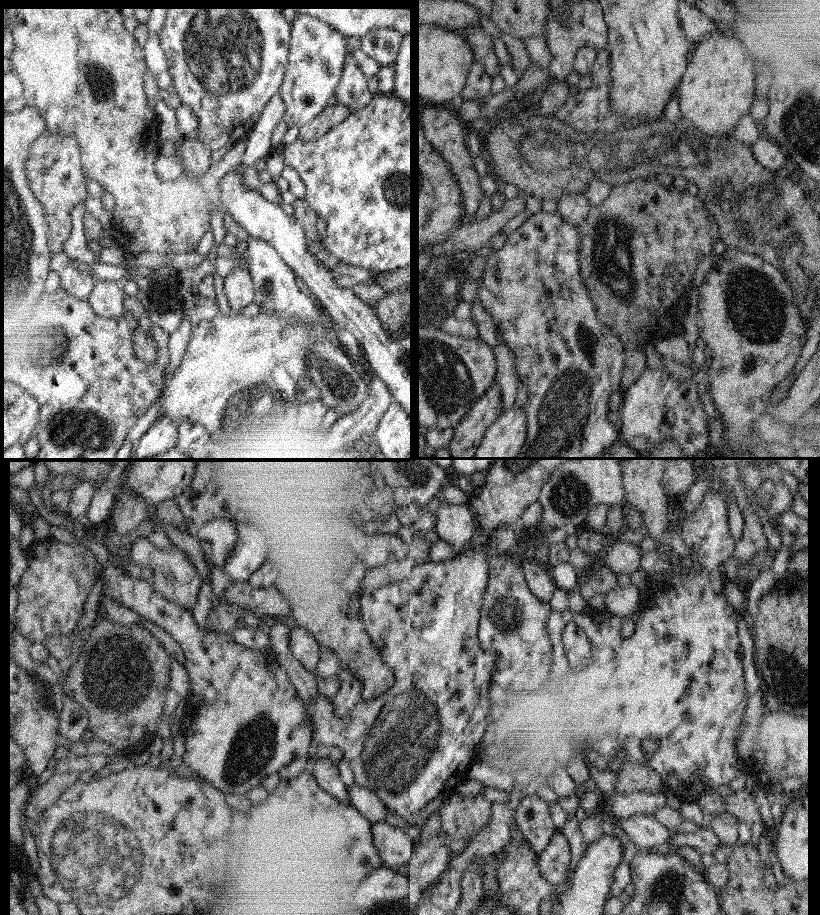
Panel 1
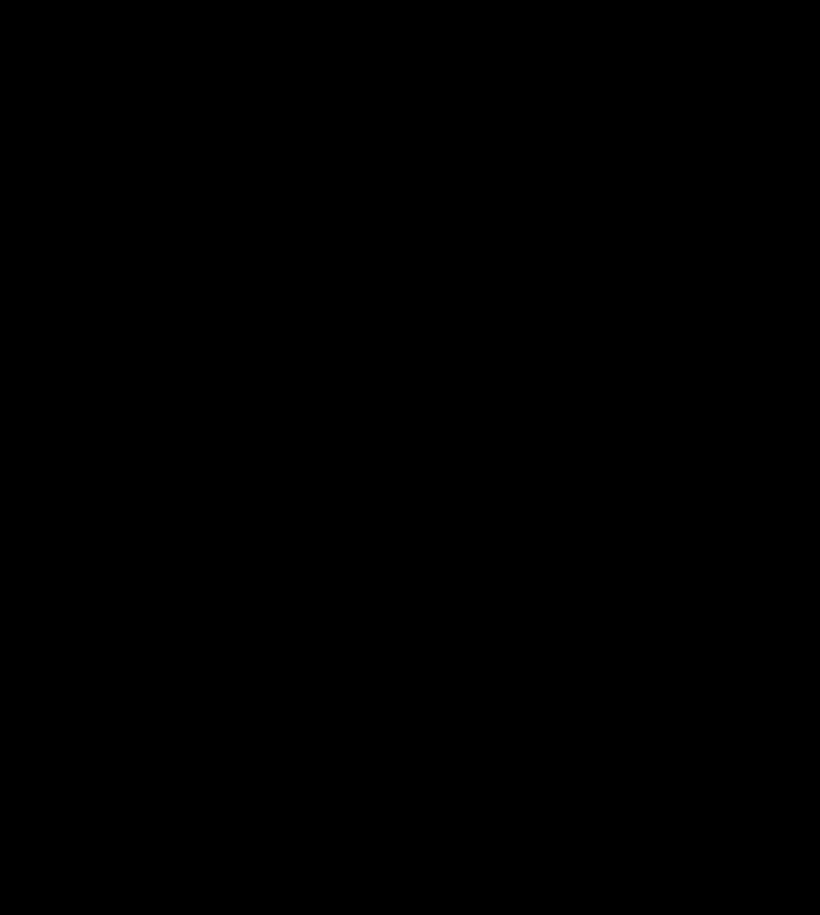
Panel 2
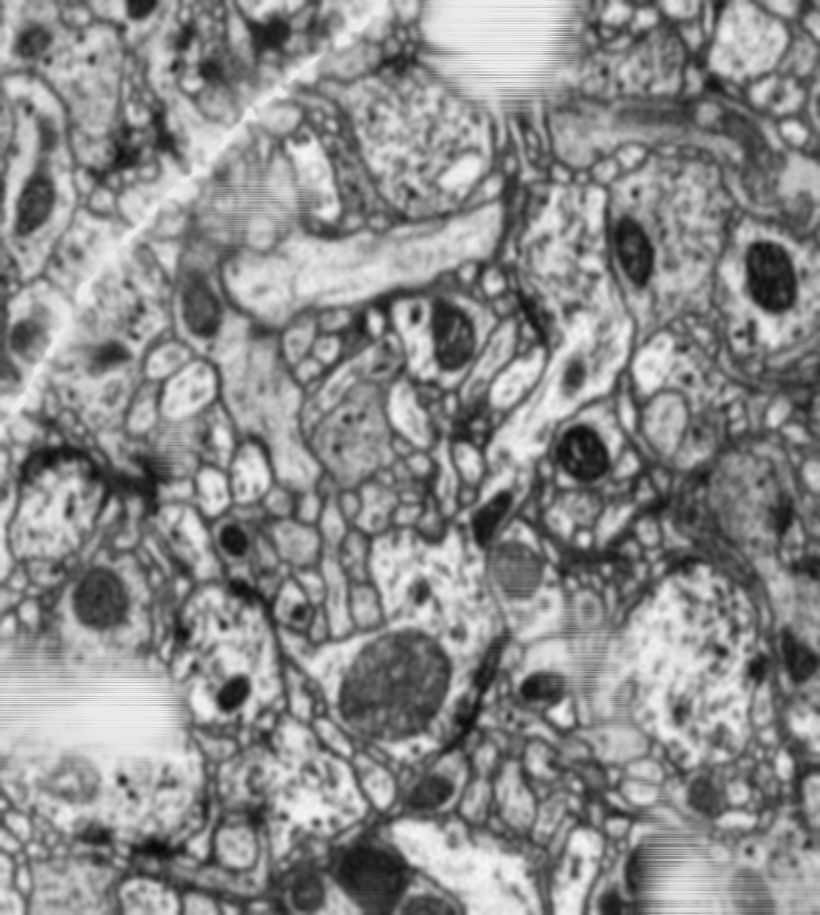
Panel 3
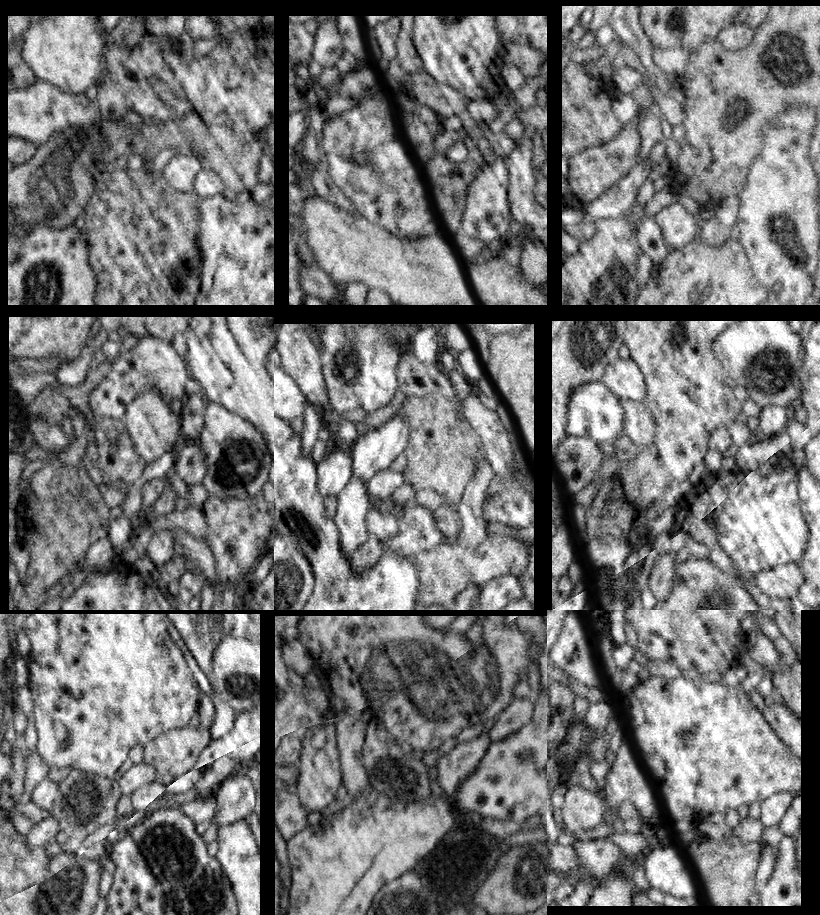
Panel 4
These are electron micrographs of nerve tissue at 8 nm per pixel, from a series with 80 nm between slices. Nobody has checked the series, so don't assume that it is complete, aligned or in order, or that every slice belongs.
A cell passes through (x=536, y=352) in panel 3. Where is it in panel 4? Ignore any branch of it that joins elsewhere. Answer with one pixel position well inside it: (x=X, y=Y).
(x=279, y=391)

